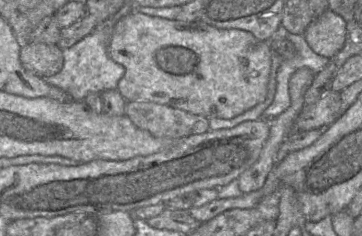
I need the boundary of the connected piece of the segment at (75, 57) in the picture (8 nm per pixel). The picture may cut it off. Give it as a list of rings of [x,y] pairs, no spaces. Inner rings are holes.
[[[108,19],[99,24],[91,34],[75,45],[62,49],[64,64],[61,71],[48,78],[43,78],[50,85],[65,91],[72,101],[81,102],[90,93],[99,93],[117,88],[119,80],[125,74],[125,68],[111,59],[108,44],[114,24],[117,20]]]

